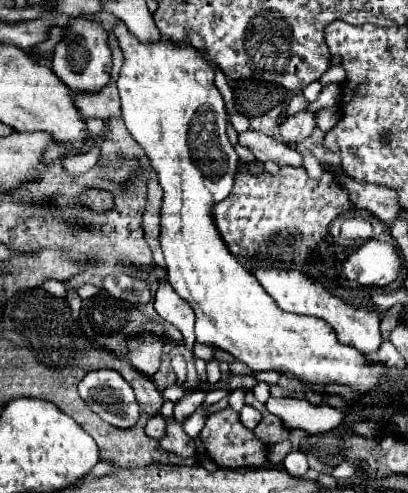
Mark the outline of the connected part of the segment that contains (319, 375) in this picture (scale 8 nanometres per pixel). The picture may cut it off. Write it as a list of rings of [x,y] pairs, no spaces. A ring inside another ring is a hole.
[[[117,24],[113,32],[125,56],[117,80],[123,120],[135,142],[145,150],[151,170],[157,174],[163,188],[161,248],[167,262],[167,278],[173,290],[195,310],[197,342],[215,344],[227,350],[229,354],[233,354],[235,360],[239,360],[253,372],[287,370],[317,394],[325,394],[327,384],[349,386],[359,394],[375,390],[381,384],[385,370],[389,370],[387,364],[369,362],[367,356],[353,346],[341,344],[337,340],[337,334],[333,332],[333,328],[329,328],[325,320],[321,322],[321,318],[283,312],[263,290],[263,286],[253,278],[253,274],[249,274],[249,270],[239,262],[239,258],[231,254],[225,240],[221,238],[215,226],[213,208],[217,202],[229,196],[229,190],[233,188],[233,178],[239,168],[239,156],[227,140],[229,116],[223,96],[213,82],[215,70],[201,58],[201,54],[191,44],[175,46],[169,40],[141,44],[129,34],[125,24]]]

